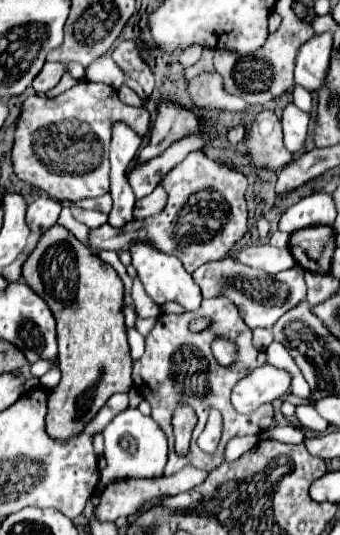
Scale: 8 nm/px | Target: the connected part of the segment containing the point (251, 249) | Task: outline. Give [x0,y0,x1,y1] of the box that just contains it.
[236,244,296,274]

